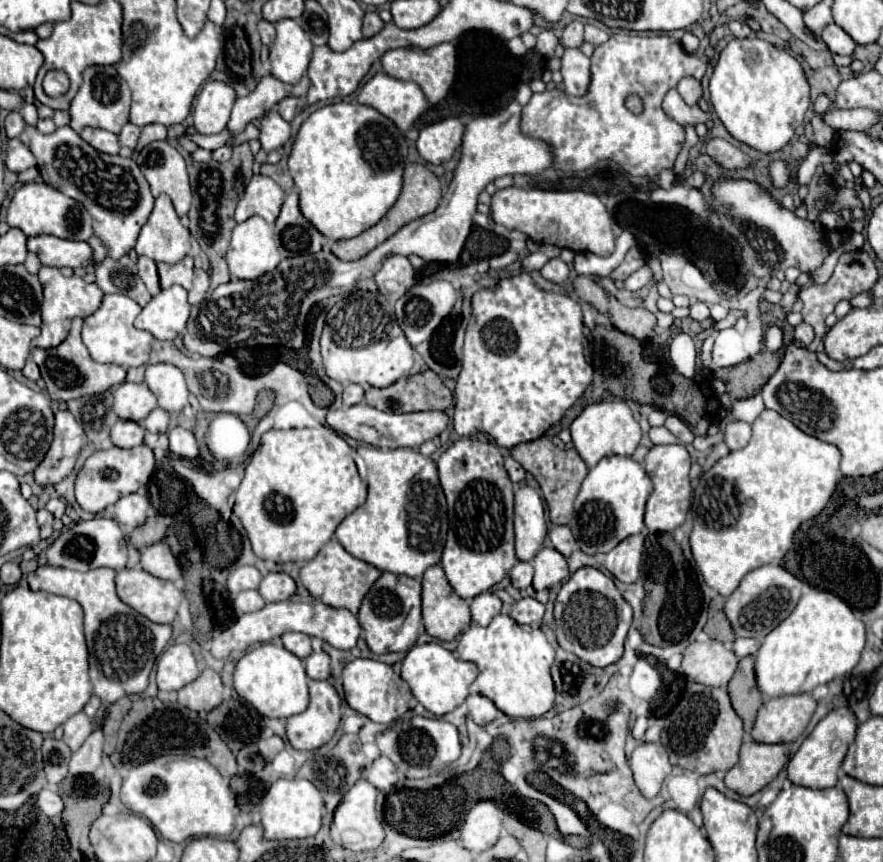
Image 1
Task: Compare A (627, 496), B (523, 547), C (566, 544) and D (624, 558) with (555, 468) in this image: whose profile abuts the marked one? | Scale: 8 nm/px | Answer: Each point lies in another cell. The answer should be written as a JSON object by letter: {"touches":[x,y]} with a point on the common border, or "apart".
{"A":{"touches":[573,504]},"B":{"touches":[543,501]},"C":{"touches":[559,524]},"D":"apart"}

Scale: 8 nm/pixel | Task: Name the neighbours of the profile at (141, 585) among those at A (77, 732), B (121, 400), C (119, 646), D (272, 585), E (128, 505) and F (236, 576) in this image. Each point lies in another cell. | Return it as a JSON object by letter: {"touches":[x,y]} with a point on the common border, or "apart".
{"A":"apart","B":"apart","C":{"touches":[138,612]},"D":"apart","E":"apart","F":"apart"}

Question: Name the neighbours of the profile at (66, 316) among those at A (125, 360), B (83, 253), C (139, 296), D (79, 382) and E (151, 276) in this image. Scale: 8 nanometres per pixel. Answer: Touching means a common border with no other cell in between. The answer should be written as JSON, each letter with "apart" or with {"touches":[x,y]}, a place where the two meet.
{"A":{"touches":[97,309]},"B":{"touches":[51,266]},"C":{"touches":[99,288]},"D":{"touches":[63,339]},"E":"apart"}

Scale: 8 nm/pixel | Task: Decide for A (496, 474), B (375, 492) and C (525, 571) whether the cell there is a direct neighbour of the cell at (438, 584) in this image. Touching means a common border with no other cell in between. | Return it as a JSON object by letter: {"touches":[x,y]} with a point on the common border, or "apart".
{"A":{"touches":[450,584]},"B":{"touches":[426,570]},"C":"apart"}

